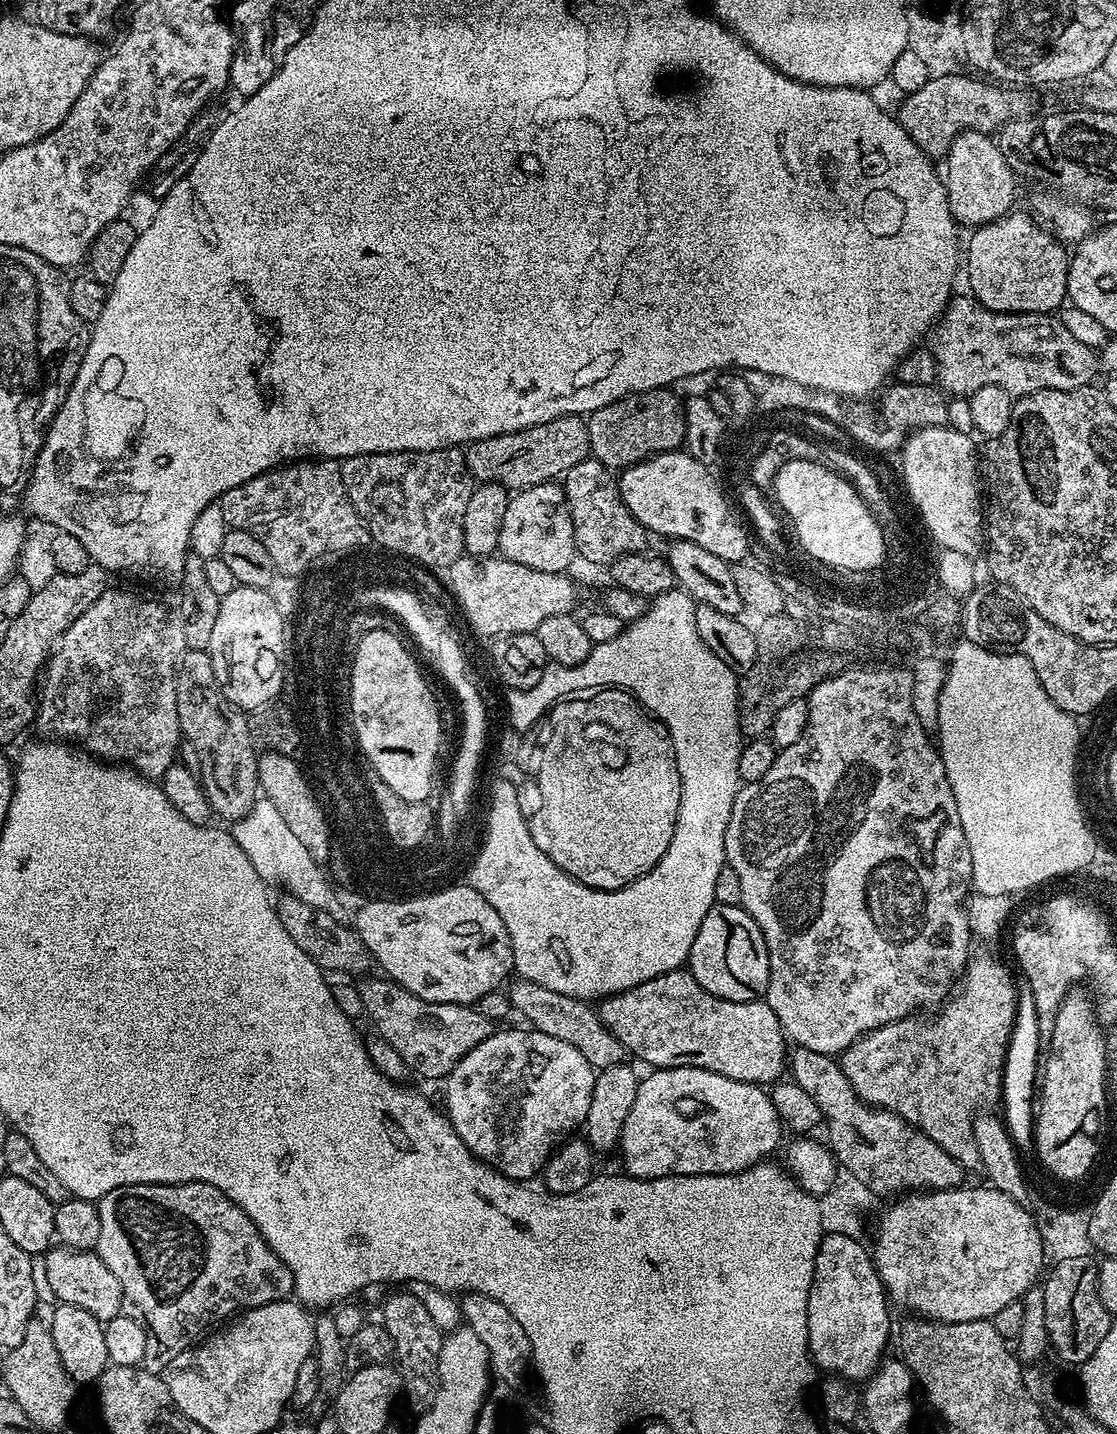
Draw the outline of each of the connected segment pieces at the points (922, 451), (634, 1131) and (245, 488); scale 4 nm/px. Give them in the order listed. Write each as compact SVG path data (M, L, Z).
M941 426L938 428L915 429L905 439L902 448L906 452L906 474L908 485L912 487L912 496L917 496L920 509L928 515L928 524L936 531L936 536L941 536L945 543L953 546L958 551L971 558L978 557L982 552L982 545L986 540L986 516L982 511L982 488L976 485L978 480L978 448L972 445L973 437L958 430Z
M657 1068L649 1071L649 1076L639 1081L634 1104L626 1115L624 1128L621 1130L618 1152L624 1155L623 1171L638 1180L657 1180L663 1176L731 1176L761 1163L776 1148L776 1139L782 1133L782 1125L776 1117L775 1108L769 1093L761 1085L738 1082L734 1078L726 1078L722 1074L714 1074L705 1068Z
M305 458L273 468L271 472L250 478L250 482L242 482L242 486L226 490L218 503L229 529L248 532L258 538L258 542L266 546L270 562L274 562L279 569L285 568L285 572L300 571L304 564L308 564L308 560L312 560L312 556L320 556L320 552L328 552L328 548L356 548L356 544L373 540L364 520L358 510L354 510L346 494L340 464L332 458Z

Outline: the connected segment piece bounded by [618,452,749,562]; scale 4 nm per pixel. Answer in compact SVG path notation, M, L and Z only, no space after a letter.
M667 452L625 468L619 473L620 497L632 512L632 517L649 533L669 532L669 537L689 540L710 554L729 562L745 559L749 547L744 532L736 524L712 480L699 465L684 456L670 456Z

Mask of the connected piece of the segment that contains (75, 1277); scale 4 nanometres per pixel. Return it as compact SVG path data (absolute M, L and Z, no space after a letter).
M56 1246L43 1257L44 1272L42 1268L42 1280L48 1283L48 1288L57 1297L59 1303L79 1306L94 1314L101 1322L107 1322L110 1318L121 1315L124 1303L122 1302L122 1286L118 1286L118 1278L102 1258L91 1252L73 1252L71 1248Z

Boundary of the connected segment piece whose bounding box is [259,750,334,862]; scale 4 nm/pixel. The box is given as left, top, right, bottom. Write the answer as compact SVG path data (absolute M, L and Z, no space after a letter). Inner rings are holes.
M275 750L276 752L268 752L259 757L259 762L260 762L260 786L263 792L263 795L266 797L268 801L274 804L274 807L280 814L282 814L282 819L284 822L286 822L287 826L290 826L291 833L295 835L299 839L299 841L302 842L303 846L306 846L307 850L310 852L310 854L313 855L313 858L318 860L319 862L324 862L326 861L325 859L328 856L328 851L331 850L332 844L334 846L334 832L333 829L330 827L330 820L329 817L326 815L324 817L324 812L322 809L320 809L320 804L318 801L316 801L316 796L314 793L312 793L312 788L310 785L308 785L308 780L306 777L304 777L303 772L300 770L299 766L295 764L297 762L291 755L285 754L283 751L280 750Z

